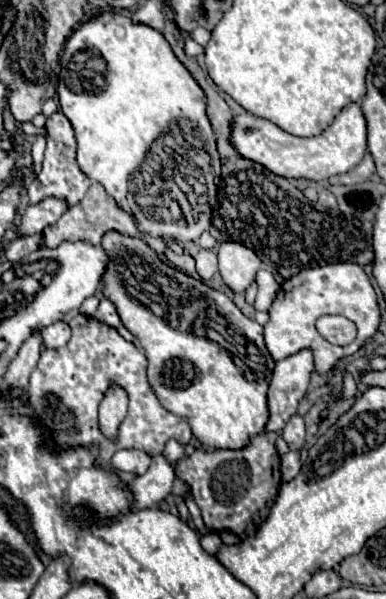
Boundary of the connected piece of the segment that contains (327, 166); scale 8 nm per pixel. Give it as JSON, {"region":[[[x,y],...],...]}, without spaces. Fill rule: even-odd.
{"region":[[[350,104],[346,106],[334,122],[318,136],[312,138],[298,138],[270,120],[258,118],[250,112],[238,114],[232,120],[232,130],[230,130],[230,144],[236,148],[240,156],[246,160],[258,162],[270,172],[276,172],[278,176],[284,178],[304,178],[312,182],[328,180],[330,176],[350,172],[366,154],[366,120],[360,110],[360,104]]]}

